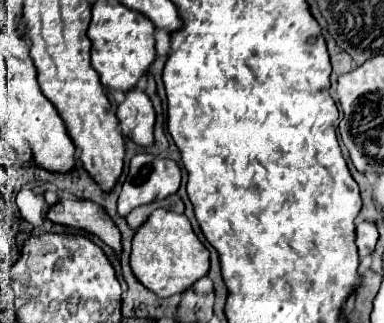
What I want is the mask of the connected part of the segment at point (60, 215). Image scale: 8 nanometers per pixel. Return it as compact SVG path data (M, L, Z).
M60 199L56 205L50 207L48 219L64 227L84 229L96 235L98 239L102 239L108 247L112 247L116 255L122 253L122 245L120 245L122 239L116 223L96 203L82 201L82 199Z

